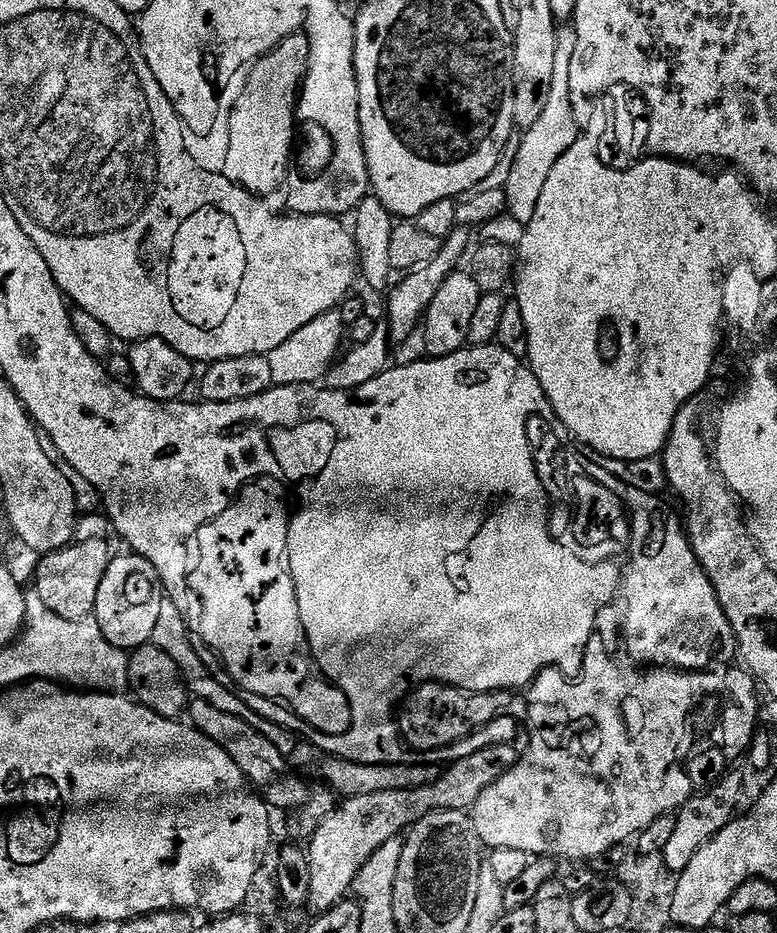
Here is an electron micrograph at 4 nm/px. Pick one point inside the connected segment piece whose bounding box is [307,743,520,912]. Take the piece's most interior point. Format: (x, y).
(360, 825)

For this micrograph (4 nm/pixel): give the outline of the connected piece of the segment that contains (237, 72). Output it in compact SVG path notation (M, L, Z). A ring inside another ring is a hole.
M300 23L296 24L289 32L284 32L284 36L277 38L276 44L264 48L264 52L256 52L256 56L248 56L248 60L234 62L234 66L230 66L230 70L226 70L226 78L216 87L216 113L212 115L211 126L204 128L204 132L196 132L196 128L192 128L192 124L184 124L184 141L190 158L194 158L194 162L198 162L198 166L202 170L226 178L231 187L244 187L256 198L266 196L266 198L275 201L278 196L277 191L279 188L281 191L285 187L290 175L290 161L293 159L294 145L298 140L298 108L304 108L304 92L308 92L308 63L311 52L312 32L308 32L308 24Z

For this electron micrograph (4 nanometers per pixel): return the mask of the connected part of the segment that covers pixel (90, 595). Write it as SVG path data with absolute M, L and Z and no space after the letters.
M107 539L73 542L66 548L59 548L57 552L39 557L34 591L50 610L54 610L54 614L67 620L77 620L95 613L98 586L102 586L102 578L106 578L106 570L114 558L114 552L108 549L108 545Z

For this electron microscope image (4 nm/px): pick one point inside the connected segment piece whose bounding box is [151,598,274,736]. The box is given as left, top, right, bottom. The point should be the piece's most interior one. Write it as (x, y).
(171, 633)

